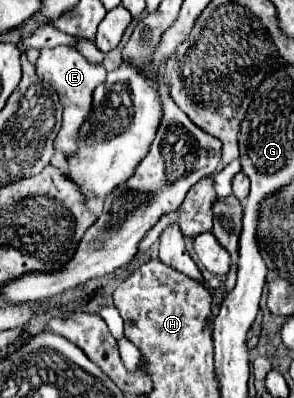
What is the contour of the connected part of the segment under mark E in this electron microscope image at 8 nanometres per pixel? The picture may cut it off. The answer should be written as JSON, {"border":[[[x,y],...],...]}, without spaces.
{"border":[[[54,47],[54,49],[40,49],[40,57],[36,61],[36,73],[40,73],[40,79],[52,85],[64,107],[64,121],[60,135],[56,137],[54,149],[60,153],[74,153],[78,141],[78,129],[92,107],[92,91],[96,89],[96,85],[100,85],[106,79],[106,69],[102,63],[90,63],[74,47]]]}

